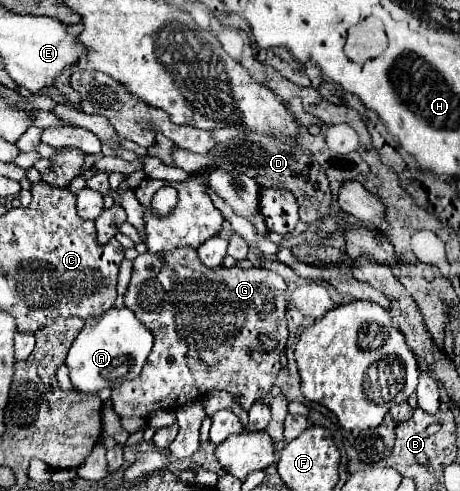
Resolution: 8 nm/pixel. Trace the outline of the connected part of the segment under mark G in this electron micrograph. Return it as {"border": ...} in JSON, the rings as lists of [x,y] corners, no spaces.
{"border":[[[175,248],[175,250],[169,250],[169,252],[161,252],[161,254],[139,254],[135,260],[133,260],[133,276],[131,276],[131,282],[129,282],[129,290],[125,294],[125,306],[129,310],[135,312],[135,316],[147,326],[147,330],[153,334],[155,338],[155,344],[153,344],[153,350],[139,374],[139,378],[135,380],[129,380],[121,386],[117,386],[113,390],[113,410],[119,418],[127,418],[127,416],[139,416],[139,418],[147,418],[153,410],[175,410],[177,406],[183,406],[187,402],[193,402],[197,398],[201,398],[203,394],[211,392],[211,390],[227,390],[229,394],[233,394],[235,398],[241,398],[241,404],[245,410],[251,408],[253,402],[257,402],[261,396],[269,394],[271,386],[275,384],[275,378],[281,370],[281,350],[285,350],[285,344],[287,344],[287,320],[285,320],[285,310],[287,310],[287,298],[285,298],[285,292],[287,292],[287,284],[285,280],[267,270],[267,268],[205,268],[201,266],[201,262],[197,262],[197,254],[193,248]]]}

